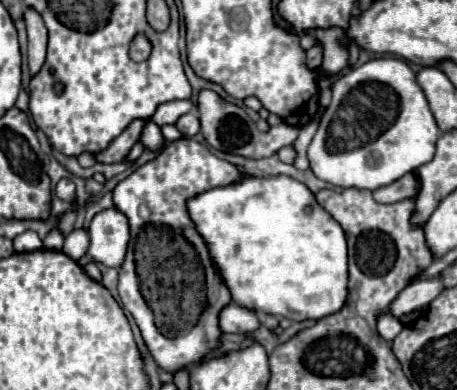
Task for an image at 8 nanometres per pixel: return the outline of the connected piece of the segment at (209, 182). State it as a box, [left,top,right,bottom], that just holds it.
[112,139,242,373]

